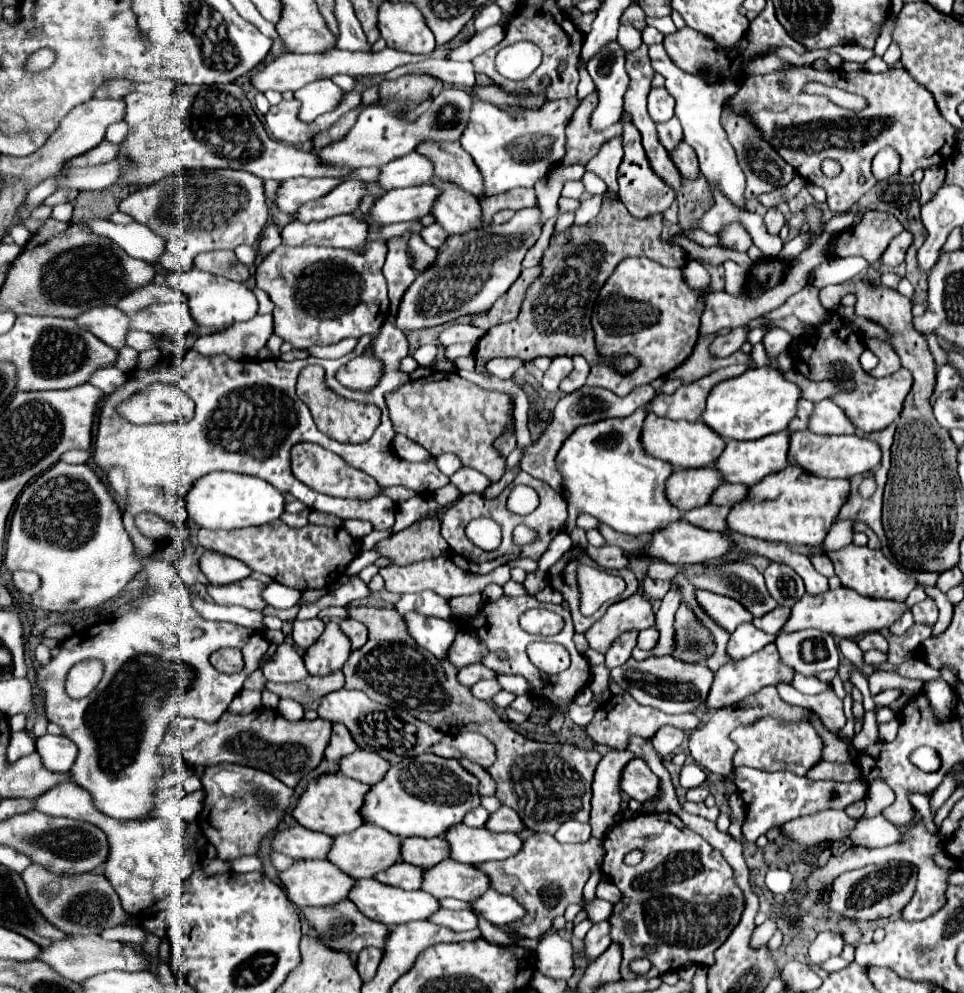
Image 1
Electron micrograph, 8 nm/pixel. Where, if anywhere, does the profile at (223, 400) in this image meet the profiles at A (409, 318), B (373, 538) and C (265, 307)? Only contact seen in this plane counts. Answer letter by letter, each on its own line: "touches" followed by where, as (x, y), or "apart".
A: touches (397, 326)
B: touches (381, 530)
C: apart

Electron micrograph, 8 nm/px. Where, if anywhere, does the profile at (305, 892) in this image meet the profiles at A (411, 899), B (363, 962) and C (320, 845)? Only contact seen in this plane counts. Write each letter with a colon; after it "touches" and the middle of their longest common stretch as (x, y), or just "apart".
A: touches (350, 889)
B: apart
C: touches (310, 858)

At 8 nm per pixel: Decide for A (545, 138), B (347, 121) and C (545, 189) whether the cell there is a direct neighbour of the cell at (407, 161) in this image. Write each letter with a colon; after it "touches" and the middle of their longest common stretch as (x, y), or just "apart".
A: apart
B: apart
C: apart

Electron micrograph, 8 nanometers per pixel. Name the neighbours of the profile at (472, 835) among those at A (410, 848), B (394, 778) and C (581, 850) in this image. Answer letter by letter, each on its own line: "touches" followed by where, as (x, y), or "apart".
A: touches (448, 845)
B: touches (450, 827)
C: touches (503, 859)

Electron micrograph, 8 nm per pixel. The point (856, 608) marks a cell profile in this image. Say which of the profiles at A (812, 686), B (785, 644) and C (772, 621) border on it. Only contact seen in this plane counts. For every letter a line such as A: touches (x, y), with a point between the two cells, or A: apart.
A: apart
B: touches (814, 628)
C: touches (788, 619)

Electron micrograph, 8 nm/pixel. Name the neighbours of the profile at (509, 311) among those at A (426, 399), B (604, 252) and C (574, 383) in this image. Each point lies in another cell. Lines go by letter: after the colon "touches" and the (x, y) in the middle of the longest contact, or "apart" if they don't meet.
A: apart
B: touches (517, 314)
C: apart

